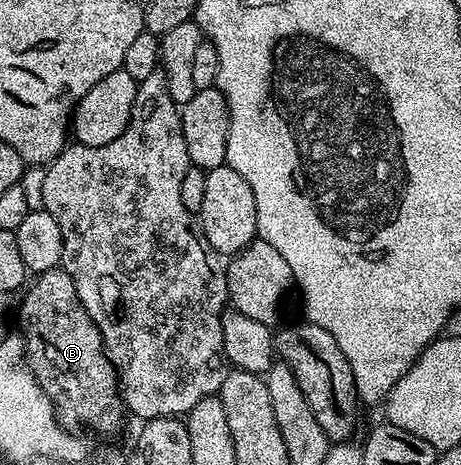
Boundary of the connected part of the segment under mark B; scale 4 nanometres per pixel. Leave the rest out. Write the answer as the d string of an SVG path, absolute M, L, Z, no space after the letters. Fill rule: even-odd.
M61 268L37 275L24 293L17 321L26 342L26 365L39 388L50 397L59 419L71 418L98 434L112 433L124 415L118 374L108 360L98 325L88 316L76 292L72 276Z

